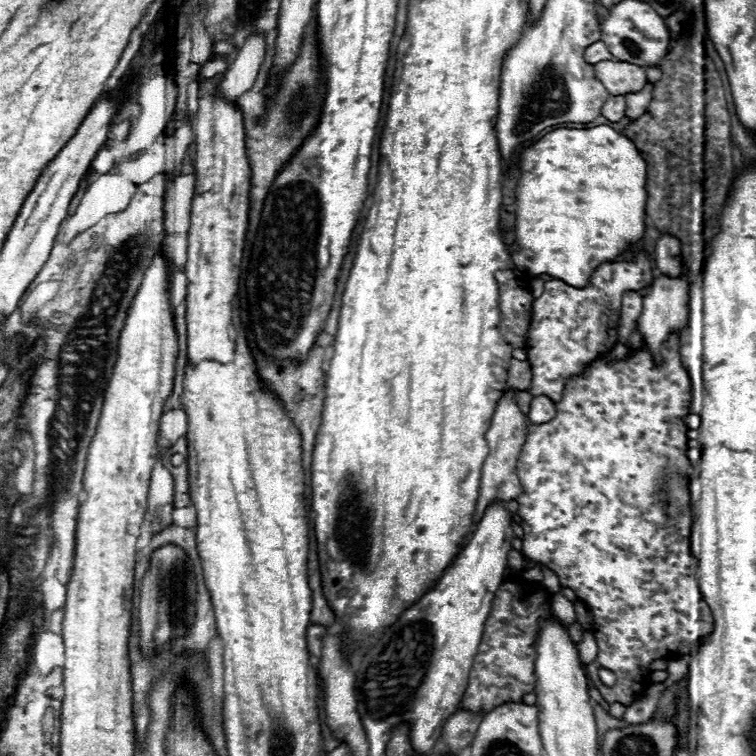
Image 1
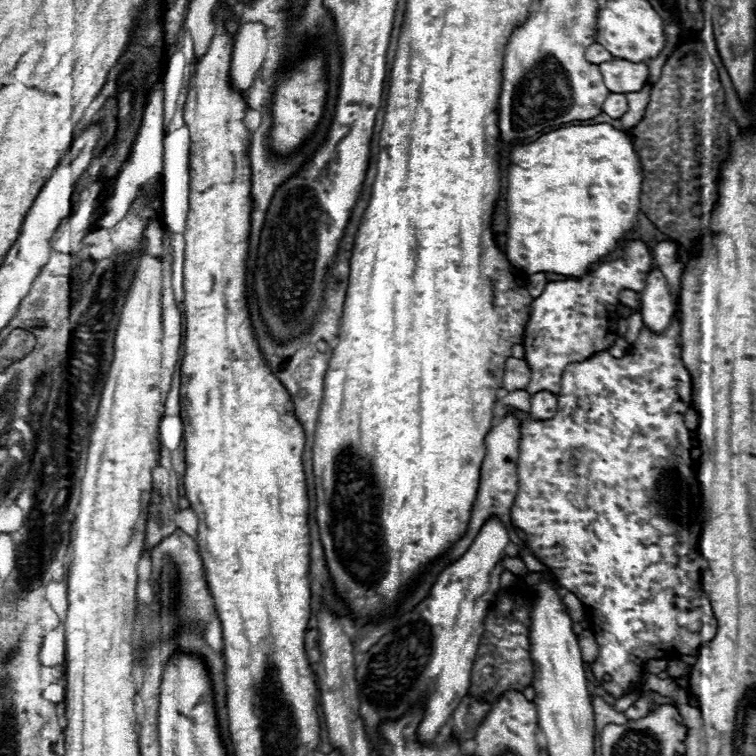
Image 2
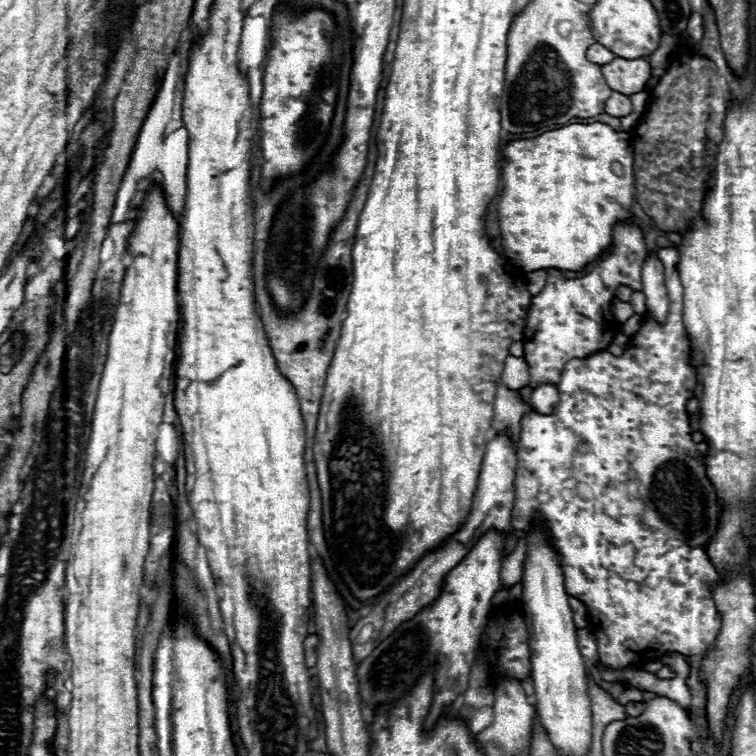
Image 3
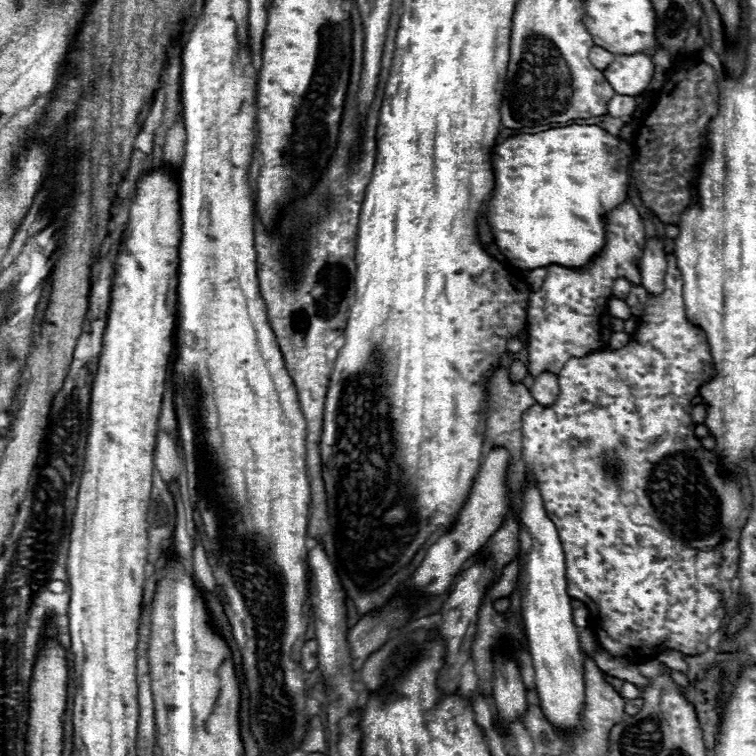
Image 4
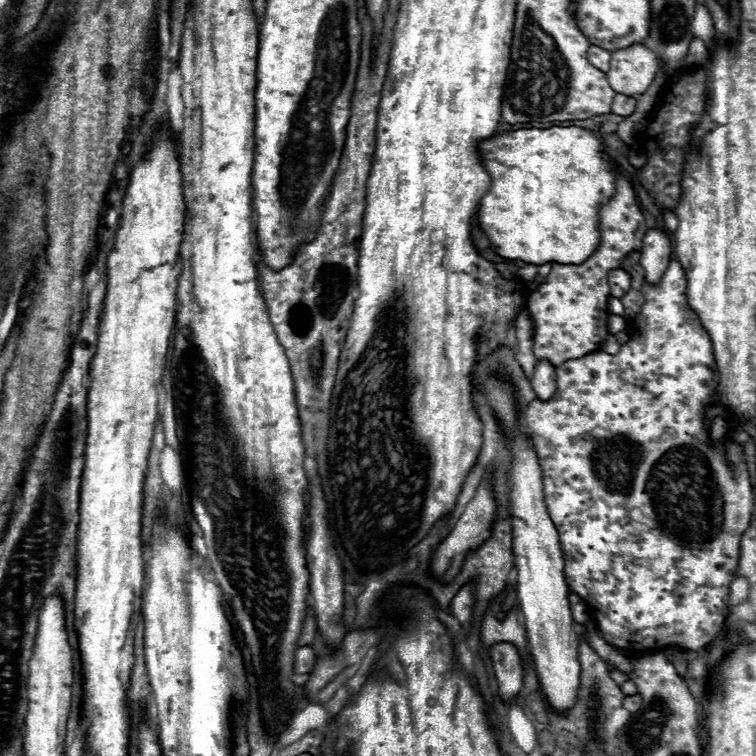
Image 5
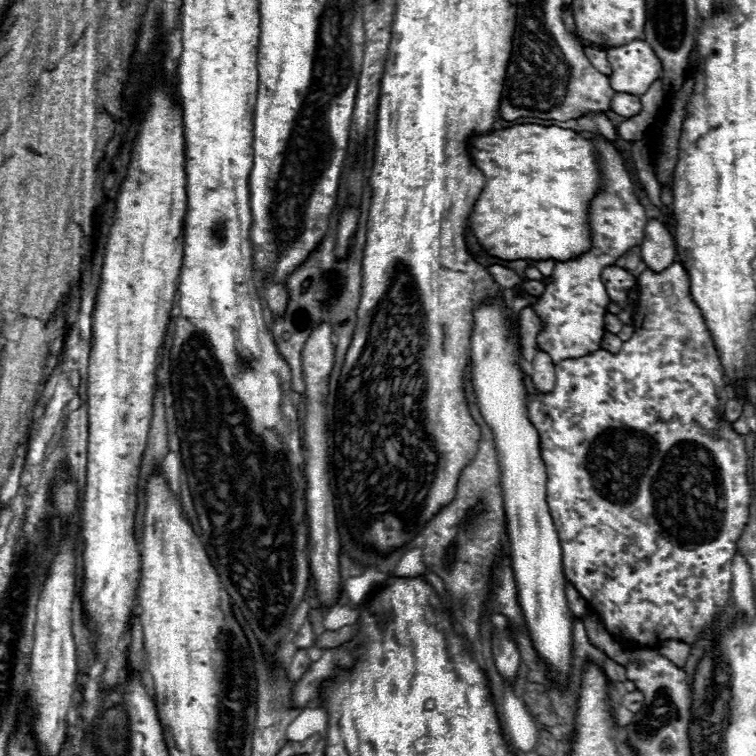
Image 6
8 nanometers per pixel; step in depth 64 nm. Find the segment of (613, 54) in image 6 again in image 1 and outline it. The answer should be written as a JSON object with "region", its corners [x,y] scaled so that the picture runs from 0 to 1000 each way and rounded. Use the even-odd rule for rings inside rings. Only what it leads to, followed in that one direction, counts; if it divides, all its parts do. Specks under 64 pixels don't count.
{"region":[[[799,79],[786,85],[786,98],[810,127],[847,122],[857,108],[852,90],[820,79]]]}

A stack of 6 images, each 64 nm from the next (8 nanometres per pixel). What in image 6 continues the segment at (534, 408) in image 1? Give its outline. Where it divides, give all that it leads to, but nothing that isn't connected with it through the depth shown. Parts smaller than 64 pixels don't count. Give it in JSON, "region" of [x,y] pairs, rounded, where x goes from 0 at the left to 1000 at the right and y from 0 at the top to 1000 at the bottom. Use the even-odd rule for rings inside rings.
{"region":[[[712,463],[706,476],[704,476],[704,505],[714,521],[728,521],[733,516],[733,508],[735,508],[733,479],[717,463]]]}

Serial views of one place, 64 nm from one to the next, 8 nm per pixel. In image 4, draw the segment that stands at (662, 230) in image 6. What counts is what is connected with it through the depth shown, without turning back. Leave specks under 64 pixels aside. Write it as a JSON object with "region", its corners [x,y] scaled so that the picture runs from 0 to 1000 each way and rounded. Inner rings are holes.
{"region":[[[865,315],[857,317],[847,349],[849,378],[860,392],[873,392],[878,386],[878,362],[881,362],[881,333],[878,323]]]}

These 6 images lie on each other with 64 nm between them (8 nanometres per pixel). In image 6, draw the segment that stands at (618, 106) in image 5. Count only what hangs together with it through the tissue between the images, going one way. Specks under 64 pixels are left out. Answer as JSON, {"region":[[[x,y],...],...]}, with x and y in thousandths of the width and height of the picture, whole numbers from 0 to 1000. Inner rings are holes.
{"region":[[[815,122],[810,127],[810,148],[820,151],[825,156],[833,156],[833,153],[844,151],[847,148],[847,132],[844,132],[844,127]]]}

